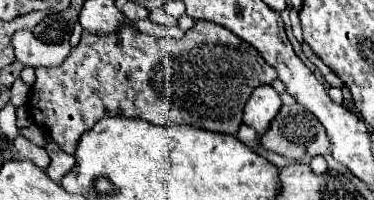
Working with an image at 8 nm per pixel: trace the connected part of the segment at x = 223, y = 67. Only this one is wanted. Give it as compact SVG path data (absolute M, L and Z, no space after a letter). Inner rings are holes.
M128 21L114 35L94 35L84 31L78 47L70 51L60 67L38 67L28 107L34 123L46 127L52 141L56 141L64 153L72 155L82 131L90 129L106 115L140 117L158 125L182 123L236 135L238 127L242 125L244 105L252 91L260 85L272 85L274 79L278 79L276 69L268 65L252 45L244 43L232 31L216 23L196 21L196 25L186 31L182 39L160 39L138 31L134 23Z

